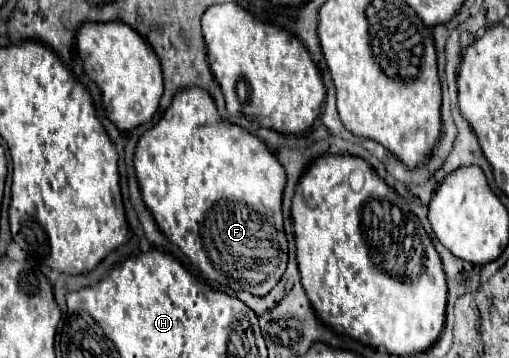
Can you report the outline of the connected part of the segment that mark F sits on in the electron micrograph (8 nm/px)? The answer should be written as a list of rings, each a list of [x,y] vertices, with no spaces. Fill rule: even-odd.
[[[184,87],[174,95],[158,125],[140,137],[134,153],[134,169],[142,199],[156,225],[184,251],[198,271],[234,291],[248,291],[258,297],[270,293],[288,261],[288,243],[280,211],[286,171],[264,141],[238,125],[222,121],[206,89]]]

